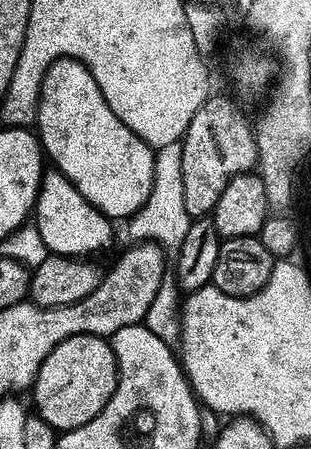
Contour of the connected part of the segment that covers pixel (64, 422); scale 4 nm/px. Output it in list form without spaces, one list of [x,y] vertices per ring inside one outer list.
[[[73,336],[47,357],[35,378],[36,411],[56,432],[77,430],[101,416],[109,400],[113,400],[118,383],[119,362],[110,341],[97,336]]]

